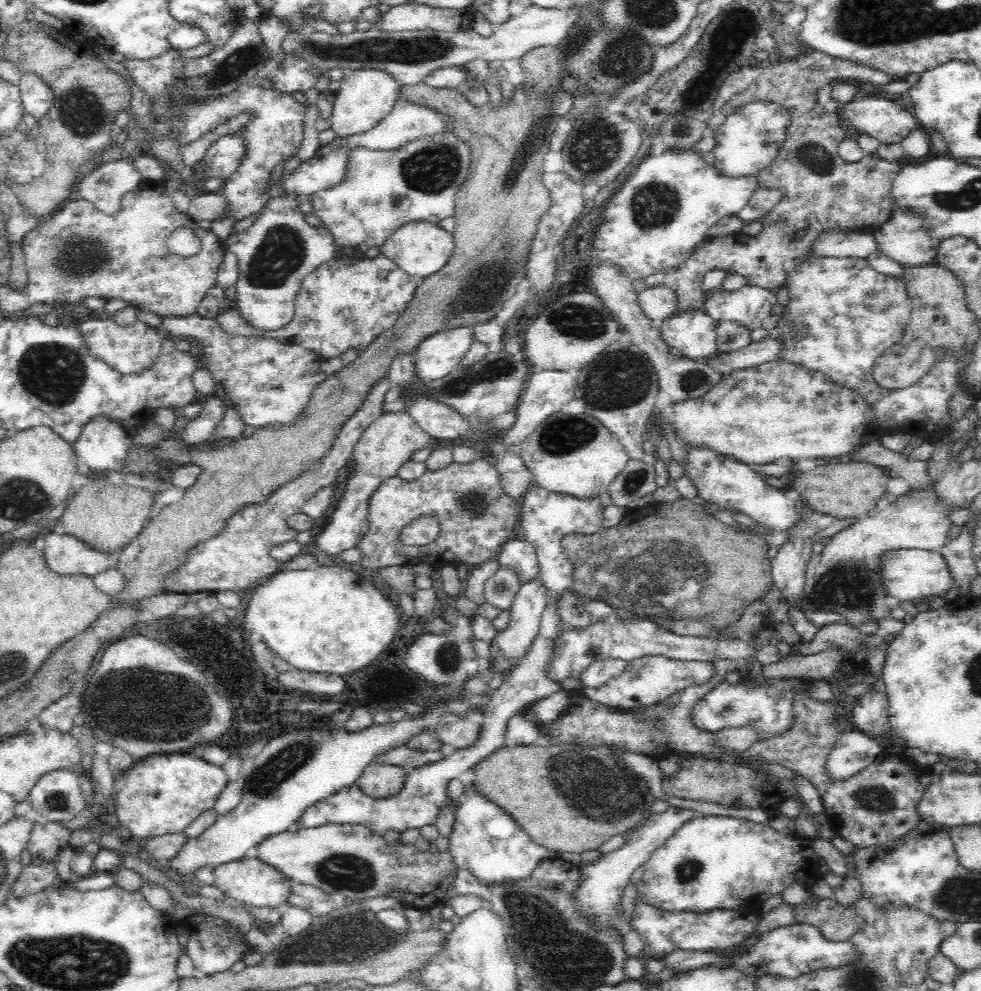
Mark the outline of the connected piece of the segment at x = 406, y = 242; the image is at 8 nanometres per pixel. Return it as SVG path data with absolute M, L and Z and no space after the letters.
M419 220L410 221L406 225L400 226L380 248L384 256L396 262L402 270L417 281L421 281L448 264L448 260L452 258L452 254L456 250L456 241L453 232L432 222Z

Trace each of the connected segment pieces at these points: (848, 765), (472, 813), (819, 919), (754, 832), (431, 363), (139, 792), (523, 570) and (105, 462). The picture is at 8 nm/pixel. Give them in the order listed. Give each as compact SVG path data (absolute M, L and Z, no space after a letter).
M860 730L844 733L829 754L826 771L832 779L846 780L872 765L884 750L883 743Z
M471 771L462 774L460 779L464 781L464 793L470 796L456 810L453 834L449 839L449 853L459 870L468 871L484 887L504 887L527 880L544 860L558 856L554 850L536 846L512 821L510 815L475 792Z
M810 896L796 905L796 922L812 924L820 929L826 939L835 944L847 944L852 936L860 933L866 926L856 905L843 905L830 898Z
M696 816L689 822L686 822L683 826L678 828L676 834L672 834L672 837L659 849L652 854L652 858L648 859L648 862L644 864L644 876L642 881L637 886L637 896L648 901L648 903L673 913L707 913L716 909L731 909L738 902L742 900L758 898L764 902L768 900L772 895L782 892L786 886L794 882L802 882L809 885L814 885L818 881L820 875L820 865L818 855L814 853L812 840L794 840L790 836L782 836L770 827L770 824L758 825L756 823L749 822L748 820L738 820L738 818L730 818L724 816Z
M470 326L442 330L430 336L413 356L416 373L426 383L448 376L461 364L475 341L475 331Z
M186 752L150 756L144 761L136 762L133 768L119 777L125 782L120 791L115 791L115 810L122 827L128 828L132 836L146 839L162 837L166 834L184 833L202 814L215 811L216 803L224 792L229 777L219 766L204 762L204 759Z
M513 539L503 544L498 562L502 566L514 569L521 584L539 578L539 564L535 548L526 539Z
M103 414L92 418L72 445L78 463L82 460L92 472L105 473L120 471L133 446L126 431Z

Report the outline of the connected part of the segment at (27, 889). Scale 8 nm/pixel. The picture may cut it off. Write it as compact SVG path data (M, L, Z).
M54 860L44 861L39 867L34 865L26 867L24 873L12 888L12 892L16 898L24 898L28 894L44 892L46 888L57 881L59 879L55 871Z

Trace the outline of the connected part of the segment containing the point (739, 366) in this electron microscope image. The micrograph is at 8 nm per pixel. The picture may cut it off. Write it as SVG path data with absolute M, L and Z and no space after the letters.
M767 337L762 341L752 341L752 344L746 346L743 350L717 353L712 358L720 363L720 369L724 374L732 374L734 370L748 370L763 366L766 362L777 360L780 354L780 342Z

